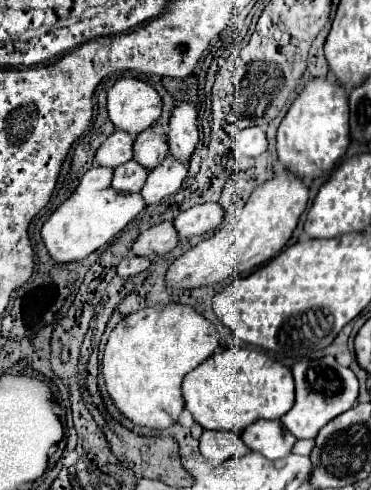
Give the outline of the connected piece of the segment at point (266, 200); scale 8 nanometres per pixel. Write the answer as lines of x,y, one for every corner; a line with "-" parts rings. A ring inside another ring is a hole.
276,170
274,178
256,186
250,200
246,202
242,214
216,230
210,238
202,240
180,258
172,262
166,272
164,286
176,290
192,290
198,286
210,286
222,282
238,272
250,272
268,260
272,260
290,240
300,214
304,212
308,202
308,188
298,176
290,172

